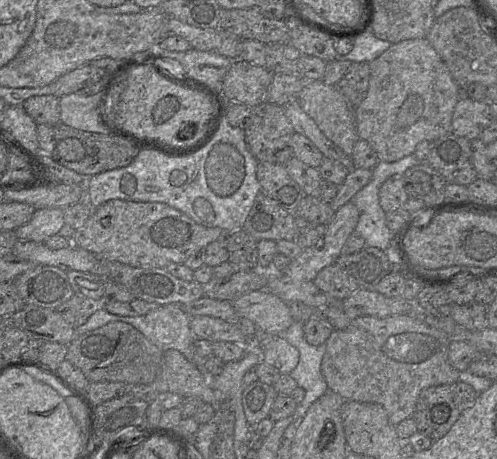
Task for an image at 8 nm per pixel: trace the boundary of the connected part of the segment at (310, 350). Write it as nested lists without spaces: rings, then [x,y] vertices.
[[[294,322],[282,336],[299,352],[299,362],[289,373],[298,387],[305,391],[305,396],[296,407],[292,417],[299,421],[306,414],[309,406],[320,396],[329,391],[321,371],[321,363],[326,351],[326,344],[310,345],[304,336],[303,324]]]

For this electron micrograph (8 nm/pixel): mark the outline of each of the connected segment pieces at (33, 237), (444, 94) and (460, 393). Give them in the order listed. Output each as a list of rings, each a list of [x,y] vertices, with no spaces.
[[[39,208],[26,224],[14,230],[14,235],[18,240],[44,243],[50,236],[58,234],[64,224],[63,208]]]
[[[426,37],[392,43],[387,50],[369,63],[369,68],[368,90],[365,98],[354,109],[355,120],[358,138],[366,140],[371,145],[380,161],[400,160],[413,154],[416,145],[421,141],[433,141],[452,133],[452,116],[459,100],[460,87]]]
[[[459,380],[423,389],[411,416],[416,423],[417,431],[432,441],[437,441],[451,429],[461,413],[474,404],[478,395],[479,393],[470,384]]]

